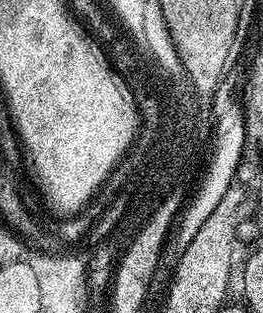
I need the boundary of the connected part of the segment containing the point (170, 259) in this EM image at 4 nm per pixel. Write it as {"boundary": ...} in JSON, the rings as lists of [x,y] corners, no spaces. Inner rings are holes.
{"boundary":[[[230,78],[223,79],[222,83],[218,85],[218,91],[214,93],[214,115],[222,112],[222,128],[226,128],[226,132],[222,132],[222,144],[218,144],[218,160],[214,160],[214,172],[210,172],[210,180],[206,180],[206,188],[202,188],[202,196],[198,196],[198,200],[194,200],[194,208],[183,207],[181,209],[182,232],[178,232],[178,236],[168,235],[166,237],[151,278],[151,284],[155,288],[166,282],[168,270],[172,270],[178,265],[178,260],[184,254],[184,250],[188,250],[188,242],[192,242],[192,238],[196,238],[196,230],[200,230],[200,226],[204,226],[204,221],[212,214],[212,210],[216,210],[220,198],[224,198],[231,191],[238,175],[238,163],[242,157],[246,141],[242,110],[243,101],[240,99],[239,89],[234,89],[234,84]]]}

